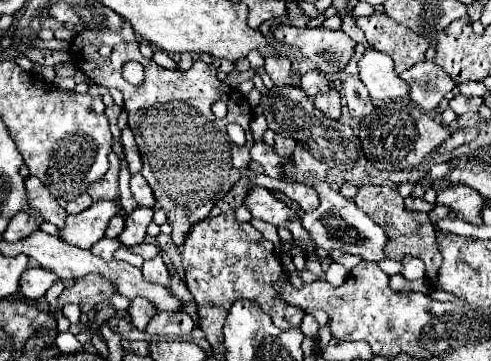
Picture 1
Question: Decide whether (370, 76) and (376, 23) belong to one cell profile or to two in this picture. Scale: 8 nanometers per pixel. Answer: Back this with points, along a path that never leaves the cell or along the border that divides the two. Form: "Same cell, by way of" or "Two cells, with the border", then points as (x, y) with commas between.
Two cells, with the border (372, 49), (378, 50), (379, 52), (385, 52), (385, 54), (391, 56), (395, 65), (395, 72), (397, 72), (397, 74), (400, 75)

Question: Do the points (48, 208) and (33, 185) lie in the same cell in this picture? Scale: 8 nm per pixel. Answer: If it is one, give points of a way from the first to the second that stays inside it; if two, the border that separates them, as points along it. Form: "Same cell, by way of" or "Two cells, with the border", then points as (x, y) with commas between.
Same cell, by way of (44, 195)

